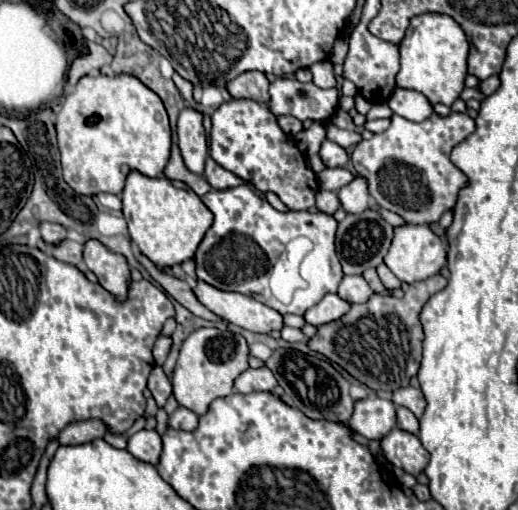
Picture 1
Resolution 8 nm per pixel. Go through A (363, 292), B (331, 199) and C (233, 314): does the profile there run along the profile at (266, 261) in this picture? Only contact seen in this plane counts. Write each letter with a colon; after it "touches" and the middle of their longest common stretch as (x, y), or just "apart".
A: touches (339, 283)
B: touches (326, 213)
C: touches (242, 293)

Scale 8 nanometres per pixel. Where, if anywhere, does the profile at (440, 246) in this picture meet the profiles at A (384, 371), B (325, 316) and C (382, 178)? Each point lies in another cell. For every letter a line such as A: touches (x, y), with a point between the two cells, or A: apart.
A: touches (424, 279)
B: apart
C: touches (416, 224)

